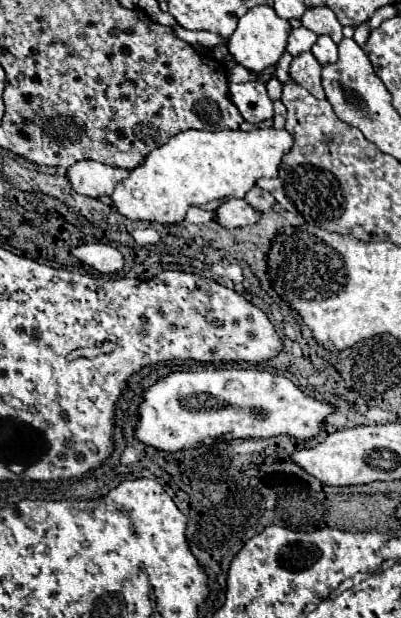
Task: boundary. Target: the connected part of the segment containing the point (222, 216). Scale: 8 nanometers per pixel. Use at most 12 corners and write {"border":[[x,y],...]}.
{"border":[[229,199],[215,213],[227,229],[255,225],[261,211]]}

